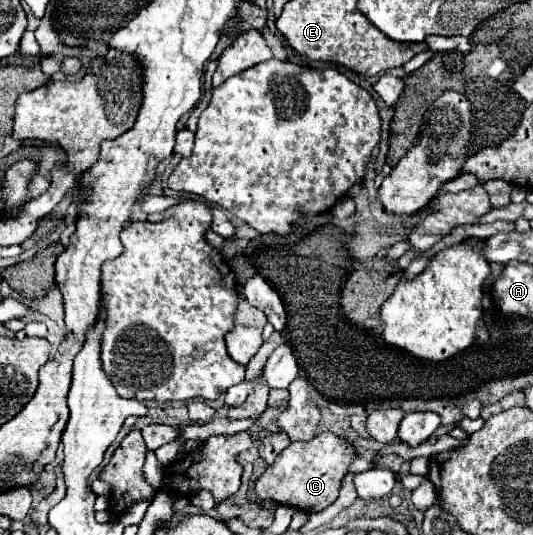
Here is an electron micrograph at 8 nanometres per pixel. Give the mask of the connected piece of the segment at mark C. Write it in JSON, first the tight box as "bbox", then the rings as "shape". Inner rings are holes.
{"bbox":[254,433,356,513],"shape":[[[320,433],[312,441],[294,441],[256,481],[254,493],[258,495],[258,499],[270,499],[282,505],[298,507],[306,513],[322,511],[338,499],[342,479],[356,457],[356,449],[346,439],[334,433]]]}

